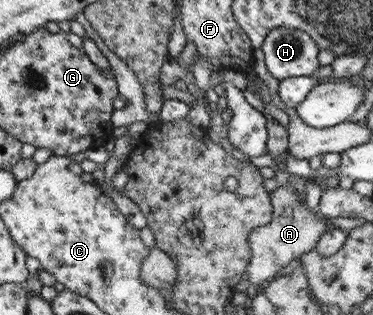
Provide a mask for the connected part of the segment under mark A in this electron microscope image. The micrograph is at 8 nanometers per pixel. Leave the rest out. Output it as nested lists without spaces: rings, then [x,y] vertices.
[[[285,183],[284,187],[277,188],[270,192],[272,215],[271,220],[262,227],[253,229],[248,234],[249,258],[244,268],[243,280],[249,284],[250,291],[255,289],[262,282],[270,281],[277,276],[282,268],[292,260],[300,259],[302,255],[313,250],[326,230],[332,230],[332,224],[325,224],[324,216],[316,216],[303,208],[296,201],[292,188]]]

